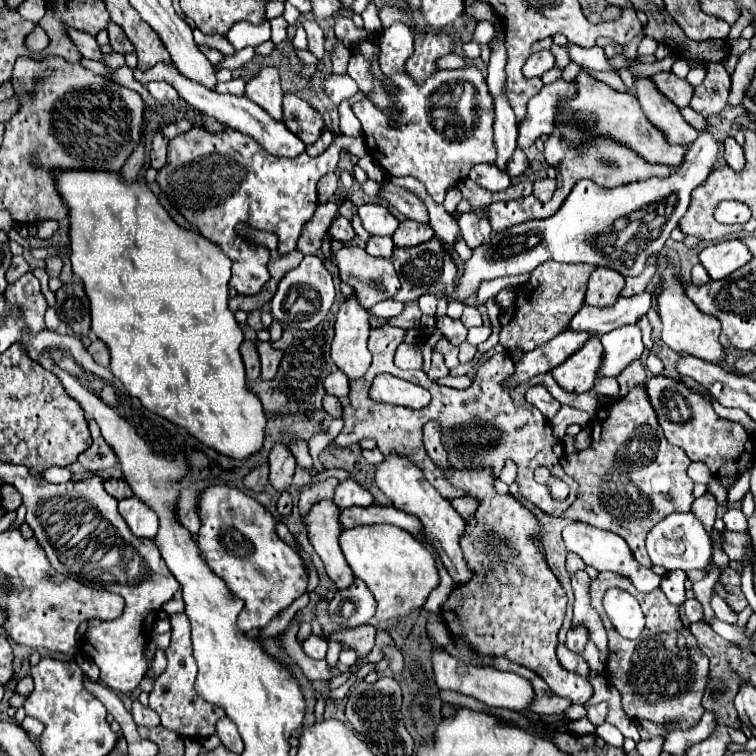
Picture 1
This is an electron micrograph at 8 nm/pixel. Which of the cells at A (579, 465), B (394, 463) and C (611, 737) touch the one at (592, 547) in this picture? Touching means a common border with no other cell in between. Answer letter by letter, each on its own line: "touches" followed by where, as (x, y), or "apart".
A: touches (617, 535)
B: apart
C: apart

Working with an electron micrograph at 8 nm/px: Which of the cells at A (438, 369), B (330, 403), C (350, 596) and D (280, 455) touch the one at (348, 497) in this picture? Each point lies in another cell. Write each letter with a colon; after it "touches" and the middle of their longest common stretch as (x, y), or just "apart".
A: apart
B: apart
C: apart
D: apart

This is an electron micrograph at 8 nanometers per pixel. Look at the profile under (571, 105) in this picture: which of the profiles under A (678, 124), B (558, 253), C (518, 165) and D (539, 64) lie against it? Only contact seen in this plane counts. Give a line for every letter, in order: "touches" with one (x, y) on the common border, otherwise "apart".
A: touches (654, 125)
B: touches (682, 159)
C: apart
D: apart

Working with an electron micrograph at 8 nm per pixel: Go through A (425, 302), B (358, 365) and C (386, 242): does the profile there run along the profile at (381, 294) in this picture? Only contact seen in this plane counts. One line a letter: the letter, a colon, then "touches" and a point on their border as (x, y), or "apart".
A: apart
B: touches (359, 302)
C: touches (374, 255)

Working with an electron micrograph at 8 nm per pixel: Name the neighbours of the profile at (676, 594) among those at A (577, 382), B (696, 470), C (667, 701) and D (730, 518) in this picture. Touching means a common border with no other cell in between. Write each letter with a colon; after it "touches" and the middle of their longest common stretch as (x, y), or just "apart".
A: apart
B: apart
C: touches (668, 599)
D: apart

